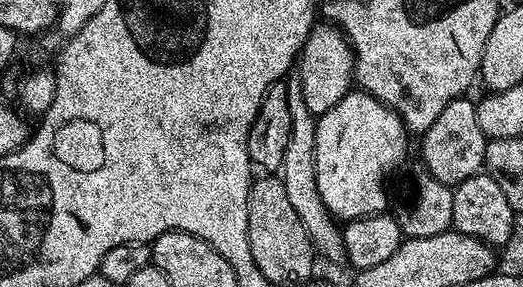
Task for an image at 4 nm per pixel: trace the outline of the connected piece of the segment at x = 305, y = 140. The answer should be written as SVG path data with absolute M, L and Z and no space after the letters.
M297 77L291 78L286 83L286 96L288 97L288 111L292 113L292 129L288 133L288 149L284 149L284 161L280 168L280 178L284 189L288 189L288 201L292 209L296 209L296 217L304 225L315 252L326 259L341 260L346 254L342 244L342 233L339 224L333 215L320 201L320 193L316 189L316 129L318 124L315 115L310 112L308 105L304 105L302 86Z

